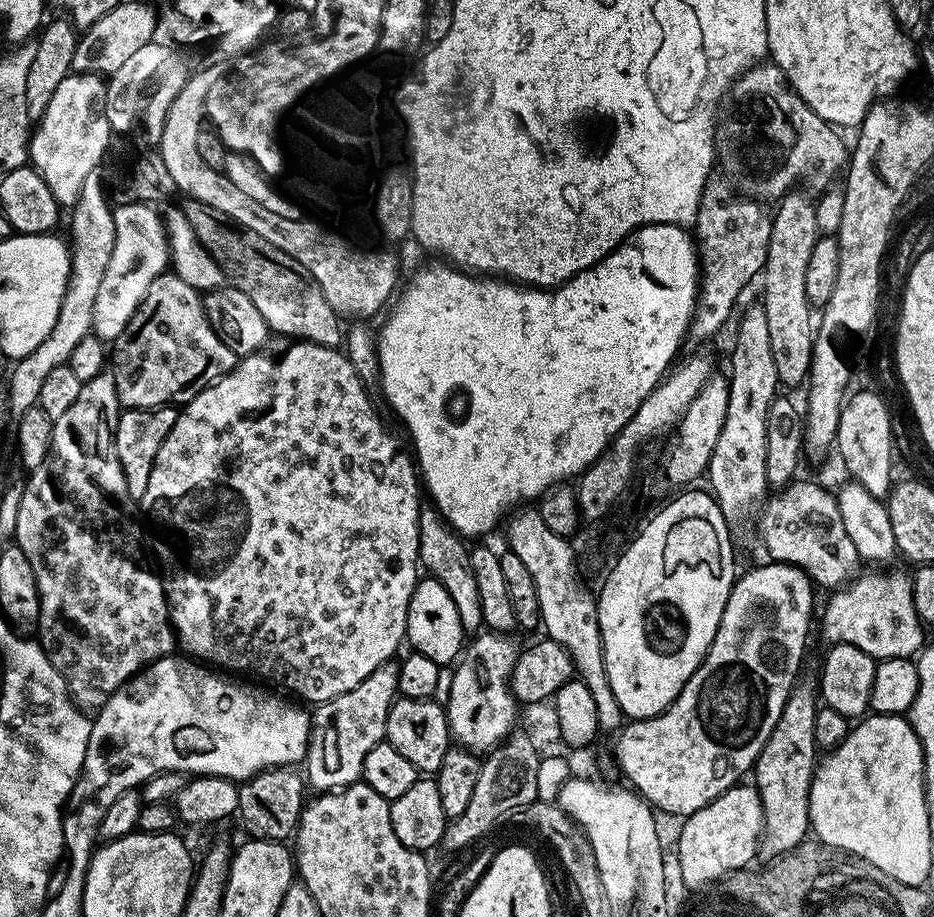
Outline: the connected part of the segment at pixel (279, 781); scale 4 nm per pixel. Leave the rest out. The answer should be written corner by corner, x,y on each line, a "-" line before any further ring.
291,767
270,768
259,772
251,780
239,785
240,806
238,819
244,823
247,835
253,840
274,840
288,842
296,835
300,826
300,816
304,813
306,803
306,780

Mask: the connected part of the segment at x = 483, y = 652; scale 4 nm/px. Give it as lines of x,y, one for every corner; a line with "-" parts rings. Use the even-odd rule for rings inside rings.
491,630
477,635
473,639
476,641
463,649
455,665
457,668
452,676
452,685
448,688
446,711
451,735
455,739
457,736
461,745
477,754
484,754
495,748
514,728
512,723
516,720
518,701
512,695
510,677
517,653
512,652
512,644
508,639
507,635

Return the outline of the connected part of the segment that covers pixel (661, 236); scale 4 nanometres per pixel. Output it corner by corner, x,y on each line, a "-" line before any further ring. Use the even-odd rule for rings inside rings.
646,224
642,228
637,228
631,237
625,240
616,251
611,252
606,259
595,264
592,268
586,268
583,272
576,273
567,282
561,283
564,285
557,292
539,292
536,288
519,288
516,284
499,284
496,280
475,280
474,277
467,276
464,272
451,272
450,269
443,268
440,264
434,265
433,268
422,269
409,282
408,289
404,292
404,297
397,302
396,309
392,312
392,317
385,322
384,329
379,329
378,332
378,351
380,354
378,384
384,387
384,396
388,399
389,406
400,415
401,422
408,427
408,432
412,435
413,442
416,443
414,456
418,461
419,471
422,473
423,487
426,489
427,495
428,492
432,495
431,503
440,511
441,516
460,533
461,537
480,536
483,532
490,531
504,515
507,517
513,510
524,506
519,506
519,504
524,504
527,500
533,500
533,502
539,501
549,490
568,482
571,476
576,478
583,474
604,453
604,449
608,447
610,441
627,426
632,415
640,409
641,402
652,393
654,382
659,381
669,371
670,365
677,359
676,351
679,350
684,336
686,340
686,333
689,331
692,323
692,312
696,308
696,298
698,295
698,248
694,243
693,237
689,233
687,236
684,232
687,231
678,224

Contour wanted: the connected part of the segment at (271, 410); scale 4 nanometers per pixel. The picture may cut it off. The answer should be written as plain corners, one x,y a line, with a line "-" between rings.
289,344
292,345
277,356
267,356
267,351
261,350
243,357
232,371
183,405
174,422
174,430
166,434
166,442
162,442
162,450
158,450
154,470
150,470
150,483
146,485
146,494
142,494
138,501
138,508
152,523
152,548
164,567
162,579
164,595
168,597
168,614
179,643
180,640
184,643
183,651
197,661
221,669
241,668
244,672
257,672
297,692
301,701
313,700
313,705
319,706
325,700
354,690
354,686
370,678
378,666
389,663
395,657
392,655
396,647
405,643
408,607
418,583
418,518
422,488
409,449
407,452
384,429
364,389
367,388
365,381
354,370
348,355
339,347
327,344

